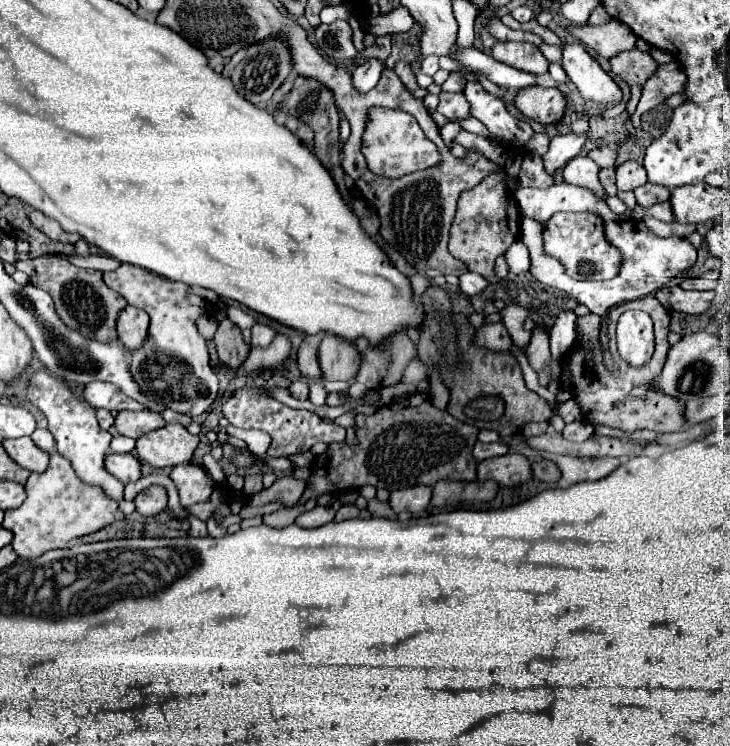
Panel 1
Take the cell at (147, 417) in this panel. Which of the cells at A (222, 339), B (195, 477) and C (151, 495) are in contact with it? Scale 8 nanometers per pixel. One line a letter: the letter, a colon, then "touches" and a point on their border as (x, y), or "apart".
A: apart
B: apart
C: apart

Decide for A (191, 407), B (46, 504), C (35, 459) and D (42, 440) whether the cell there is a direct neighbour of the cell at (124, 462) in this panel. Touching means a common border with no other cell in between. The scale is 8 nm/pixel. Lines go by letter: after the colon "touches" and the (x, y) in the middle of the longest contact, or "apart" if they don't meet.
A: apart
B: apart
C: apart
D: apart

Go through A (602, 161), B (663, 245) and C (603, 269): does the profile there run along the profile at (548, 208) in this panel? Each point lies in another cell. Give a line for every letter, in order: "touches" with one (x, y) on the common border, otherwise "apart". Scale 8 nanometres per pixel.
A: apart
B: touches (532, 218)
C: touches (575, 212)

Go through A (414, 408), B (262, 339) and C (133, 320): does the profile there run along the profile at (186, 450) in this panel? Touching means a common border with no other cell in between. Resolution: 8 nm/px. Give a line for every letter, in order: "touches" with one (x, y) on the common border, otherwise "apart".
A: apart
B: apart
C: apart

